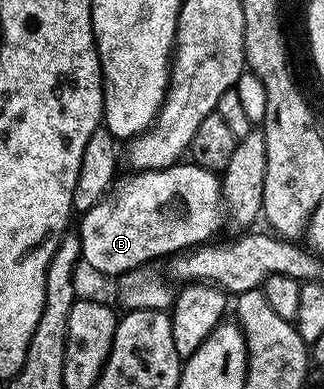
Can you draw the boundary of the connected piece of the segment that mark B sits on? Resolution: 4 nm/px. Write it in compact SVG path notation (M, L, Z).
M177 163L166 167L165 169L145 169L143 171L136 171L131 174L133 177L128 177L125 181L117 180L112 185L110 192L103 200L100 200L96 206L90 207L82 213L79 218L80 229L78 228L78 236L80 238L80 256L85 266L89 265L96 273L101 273L104 277L116 277L116 279L123 278L124 274L131 273L132 270L147 266L148 261L152 261L155 257L171 258L173 255L179 254L181 251L191 250L193 247L199 247L205 243L211 242L212 237L220 229L220 224L225 224L226 210L224 208L224 194L222 192L222 181L217 174L206 171L202 167L191 163Z

